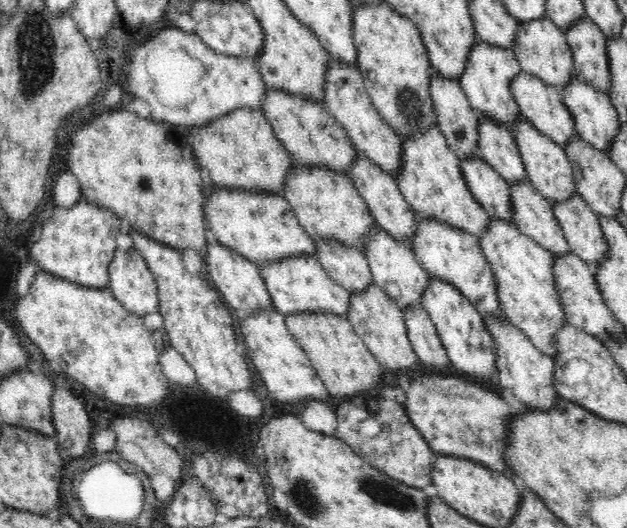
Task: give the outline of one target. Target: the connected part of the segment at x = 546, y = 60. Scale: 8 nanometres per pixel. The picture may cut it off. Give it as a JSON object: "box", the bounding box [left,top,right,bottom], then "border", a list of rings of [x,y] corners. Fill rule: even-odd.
{"box":[514,17,574,89],"border":[[[548,17],[520,21],[518,35],[514,39],[514,56],[522,71],[539,77],[544,83],[562,89],[570,85],[574,76],[574,56],[566,42],[564,32]]]}

